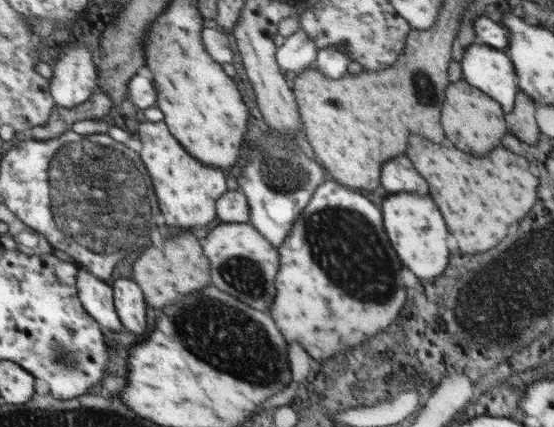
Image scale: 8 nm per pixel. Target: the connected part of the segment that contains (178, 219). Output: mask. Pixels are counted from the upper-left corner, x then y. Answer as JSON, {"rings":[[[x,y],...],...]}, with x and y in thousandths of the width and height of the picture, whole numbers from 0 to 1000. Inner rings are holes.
{"rings":[[[294,281],[253,288],[247,311],[256,340],[253,368],[274,405],[274,433],[282,433],[282,461],[289,461],[289,489],[296,489],[296,518],[310,532],[354,532],[379,522],[386,499],[386,471],[408,447],[404,410],[397,396],[357,382],[318,330],[318,321],[296,302]]]}

